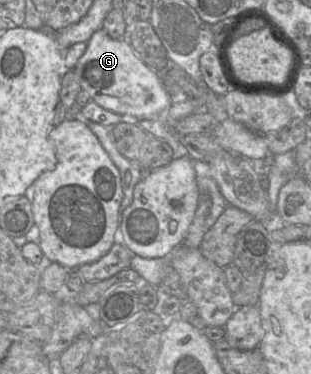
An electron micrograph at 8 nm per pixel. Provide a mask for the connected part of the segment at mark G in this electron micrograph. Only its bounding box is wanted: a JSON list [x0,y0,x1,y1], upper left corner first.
[74,28,171,119]

